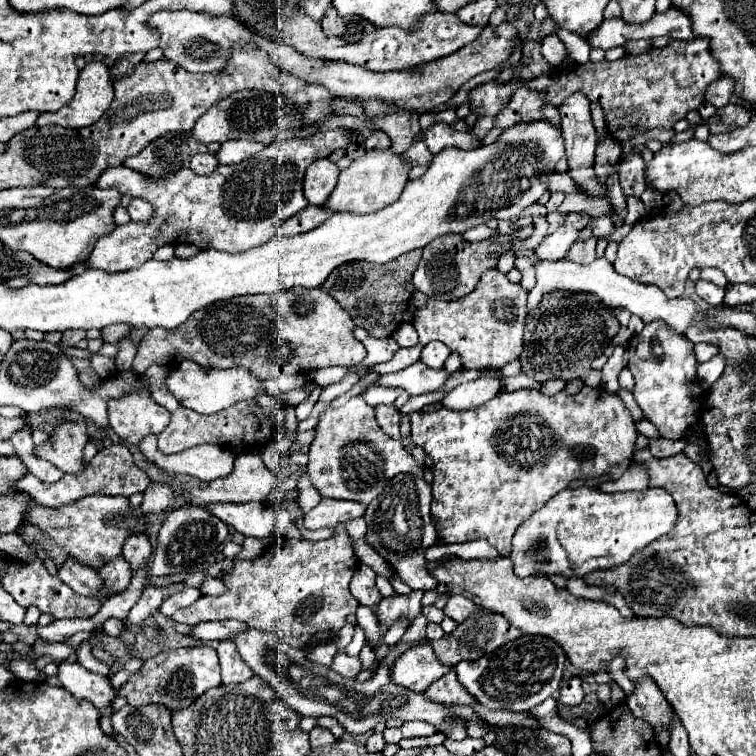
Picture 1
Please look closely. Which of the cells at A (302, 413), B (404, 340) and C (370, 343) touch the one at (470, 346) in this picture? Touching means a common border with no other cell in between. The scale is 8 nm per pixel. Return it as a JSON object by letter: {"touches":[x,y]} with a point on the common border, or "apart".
{"A":{"touches":[314,406]},"B":{"touches":[417,337]},"C":{"touches":[380,362]}}

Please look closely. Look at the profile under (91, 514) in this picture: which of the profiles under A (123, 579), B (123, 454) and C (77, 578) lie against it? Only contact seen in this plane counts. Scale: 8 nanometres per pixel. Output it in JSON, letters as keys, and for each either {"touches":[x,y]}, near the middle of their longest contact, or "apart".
{"A":{"touches":[109,562]},"B":{"touches":[81,497]},"C":{"touches":[78,563]}}

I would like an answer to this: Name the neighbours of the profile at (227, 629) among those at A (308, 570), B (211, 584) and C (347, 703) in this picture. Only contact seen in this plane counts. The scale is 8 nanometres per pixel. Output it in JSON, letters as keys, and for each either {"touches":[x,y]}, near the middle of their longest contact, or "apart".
{"A":{"touches":[222,619]},"B":"apart","C":{"touches":[237,632]}}

